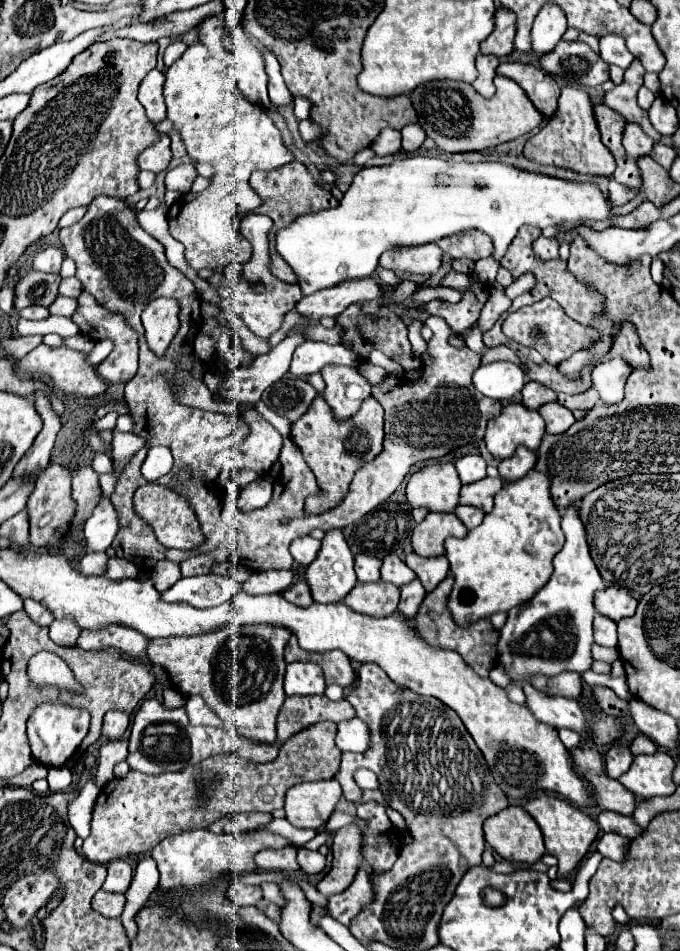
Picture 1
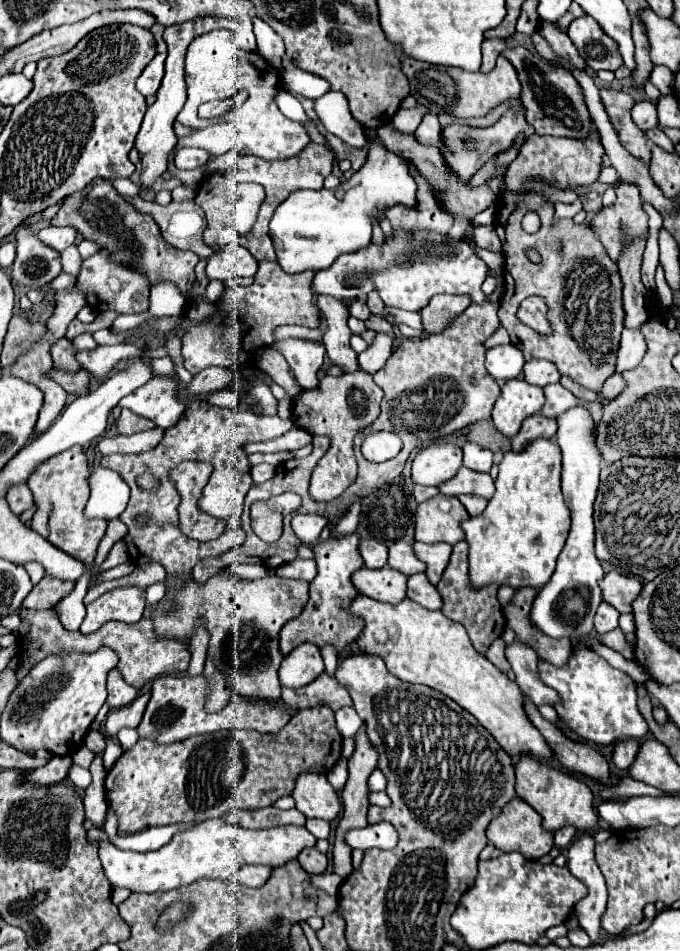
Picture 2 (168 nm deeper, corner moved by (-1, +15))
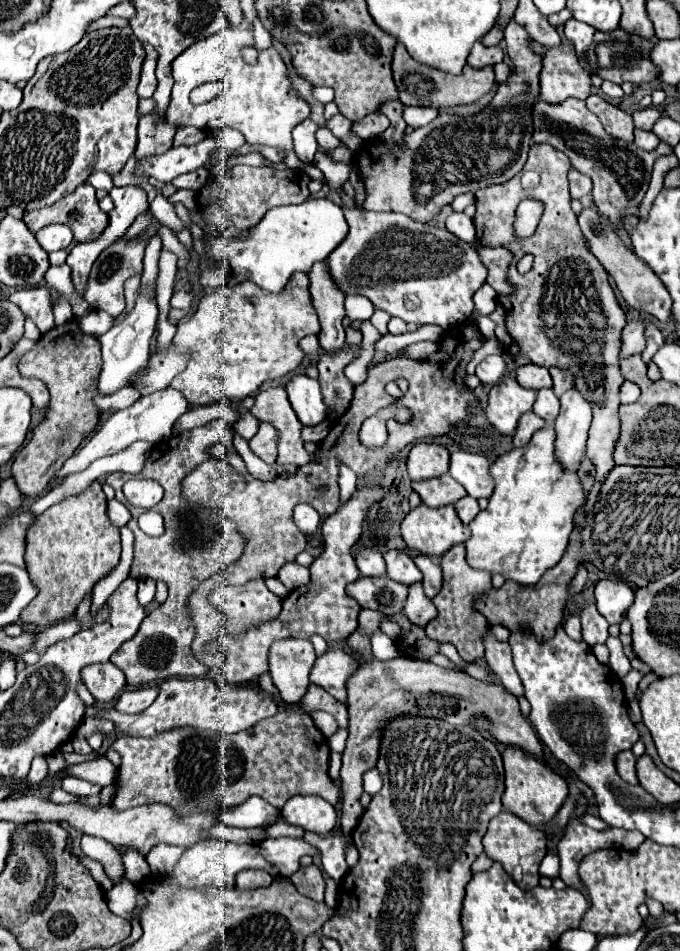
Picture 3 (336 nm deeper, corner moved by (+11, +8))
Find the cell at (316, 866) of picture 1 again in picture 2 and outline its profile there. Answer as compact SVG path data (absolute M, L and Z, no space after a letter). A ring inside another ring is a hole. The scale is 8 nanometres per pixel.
M316 847L300 851L298 861L300 861L300 865L306 869L306 873L324 873L324 869L326 869L326 865L328 865L326 855L320 853Z

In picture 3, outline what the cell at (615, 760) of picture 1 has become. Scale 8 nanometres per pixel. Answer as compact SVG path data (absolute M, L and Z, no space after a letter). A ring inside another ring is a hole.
M626 750L626 752L620 752L618 758L616 758L616 768L618 768L618 774L628 782L628 784L638 784L638 778L636 778L636 756Z

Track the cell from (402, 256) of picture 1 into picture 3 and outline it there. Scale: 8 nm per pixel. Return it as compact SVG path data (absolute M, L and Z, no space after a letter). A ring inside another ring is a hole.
M516 20L506 26L504 40L508 52L512 52L512 76L504 84L498 84L492 102L482 110L482 114L452 116L442 112L430 124L416 128L412 134L406 134L402 146L386 146L380 140L366 140L360 146L360 152L354 154L354 164L368 192L364 200L366 210L402 212L418 222L428 222L434 214L438 214L442 206L450 204L458 194L476 192L478 188L486 188L492 184L504 184L524 168L532 142L532 106L538 96L538 74L542 70L542 56L532 50L528 32L520 28Z

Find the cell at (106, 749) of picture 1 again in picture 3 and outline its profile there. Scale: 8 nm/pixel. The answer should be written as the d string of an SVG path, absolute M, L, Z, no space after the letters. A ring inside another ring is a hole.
M146 686L136 690L124 690L118 698L116 710L122 714L138 714L146 710L158 696L158 686Z

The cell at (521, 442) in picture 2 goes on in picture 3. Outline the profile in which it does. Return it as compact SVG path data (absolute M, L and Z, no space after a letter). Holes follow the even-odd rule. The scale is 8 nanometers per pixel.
M526 412L520 422L518 422L518 428L516 428L516 434L514 434L514 446L520 448L520 446L526 446L528 440L532 438L532 434L540 428L544 428L544 420L540 416L536 416L534 412Z

